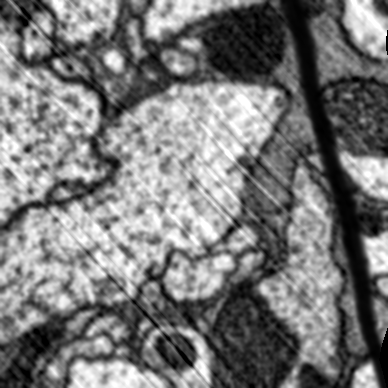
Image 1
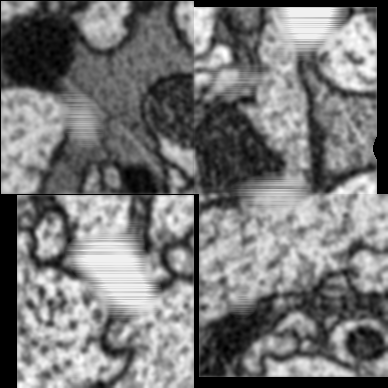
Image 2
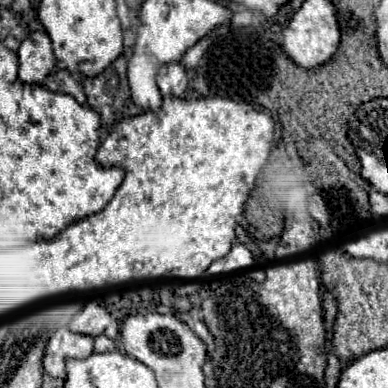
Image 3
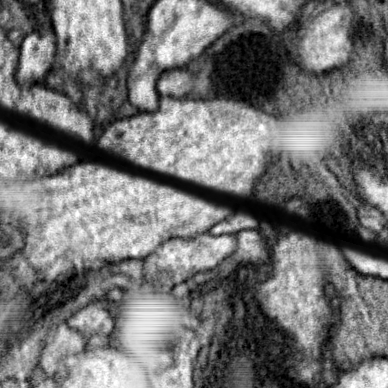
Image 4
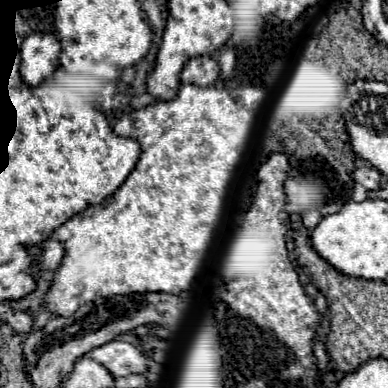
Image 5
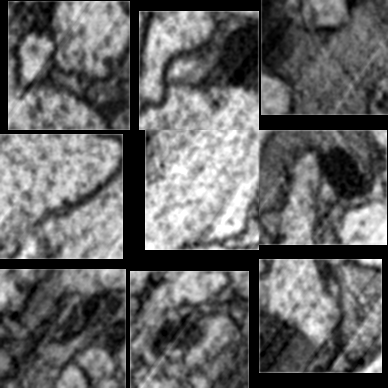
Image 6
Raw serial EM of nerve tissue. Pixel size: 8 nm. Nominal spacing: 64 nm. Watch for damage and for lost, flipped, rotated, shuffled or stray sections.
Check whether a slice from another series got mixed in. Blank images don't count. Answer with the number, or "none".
none

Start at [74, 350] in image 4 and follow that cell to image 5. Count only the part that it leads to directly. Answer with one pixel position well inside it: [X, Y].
[85, 386]

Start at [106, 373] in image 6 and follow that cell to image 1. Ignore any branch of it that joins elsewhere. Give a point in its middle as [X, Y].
[109, 324]

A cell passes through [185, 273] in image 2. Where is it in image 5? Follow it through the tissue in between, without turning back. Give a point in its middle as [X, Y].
[201, 71]

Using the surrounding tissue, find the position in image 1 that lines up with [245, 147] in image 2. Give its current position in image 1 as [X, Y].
[267, 332]

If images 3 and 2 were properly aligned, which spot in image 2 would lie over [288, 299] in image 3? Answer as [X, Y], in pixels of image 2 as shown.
[280, 124]

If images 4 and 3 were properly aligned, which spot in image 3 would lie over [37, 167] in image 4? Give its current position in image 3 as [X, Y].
[34, 236]

